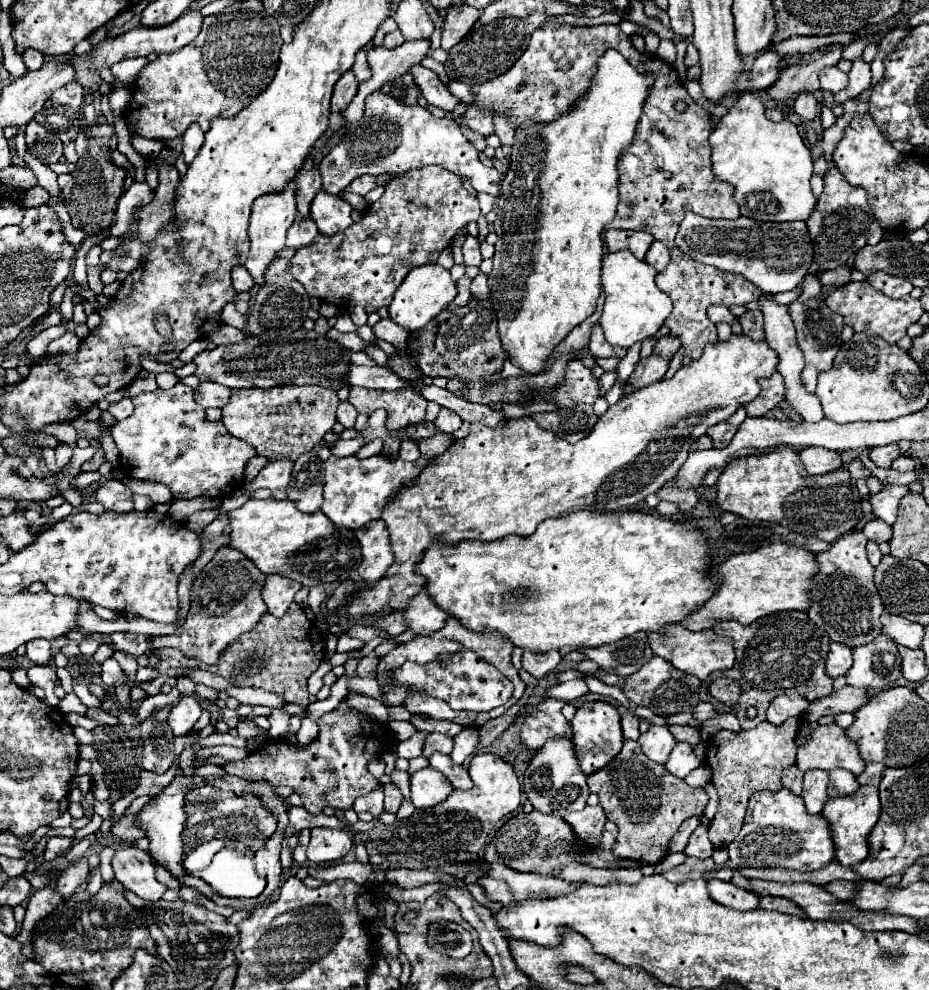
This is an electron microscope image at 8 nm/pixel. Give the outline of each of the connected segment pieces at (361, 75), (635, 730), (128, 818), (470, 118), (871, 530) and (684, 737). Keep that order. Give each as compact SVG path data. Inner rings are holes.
M359 51L357 53L357 59L355 59L355 65L353 65L353 73L359 81L365 81L369 79L369 65L367 65L367 53L365 51Z
M623 713L621 715L621 727L623 727L625 739L637 739L639 737L639 719L635 715Z
M145 795L145 797L137 797L131 807L125 811L125 815L111 827L111 835L119 837L119 839L125 839L129 843L135 843L137 839L145 837L145 831L141 827L137 827L137 815L141 811L141 807L145 807L147 803L151 801L151 795Z
M469 105L465 117L463 117L463 123L475 131L479 131L481 135L489 137L493 135L493 115L489 115L489 111L479 111L475 105Z
M875 519L875 521L871 521L871 523L865 525L863 533L865 533L867 539L871 539L875 543L883 543L883 541L891 539L891 525L887 525L881 519Z
M669 725L669 729L671 729L671 733L673 733L673 737L677 739L677 741L687 741L687 743L691 743L691 745L697 745L699 743L699 731L697 729L693 729L693 727L677 727L677 725Z

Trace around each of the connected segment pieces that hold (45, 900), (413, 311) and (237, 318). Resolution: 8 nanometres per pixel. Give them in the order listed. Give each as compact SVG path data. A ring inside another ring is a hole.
M49 881L43 889L33 891L33 895L29 897L27 915L25 915L25 921L23 921L23 931L17 935L17 941L23 945L23 955L27 955L29 959L33 959L31 937L33 937L35 925L45 915L49 915L49 911L53 911L53 907L57 907L61 901L63 901L63 897L55 891L55 881Z
M429 263L423 267L415 267L407 273L407 279L399 285L393 303L389 305L389 315L395 323L405 327L407 331L417 331L425 327L433 317L437 317L457 295L457 287L447 269L439 263Z
M227 303L227 307L223 309L223 321L225 325L233 325L239 327L239 331L245 331L245 315L235 309L235 303Z

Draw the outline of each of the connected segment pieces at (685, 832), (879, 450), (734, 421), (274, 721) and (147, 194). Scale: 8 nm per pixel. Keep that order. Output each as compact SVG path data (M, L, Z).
M697 817L687 819L687 821L677 829L673 841L669 843L669 853L683 853L685 847L687 847L687 841L689 841L689 837L691 837L691 833L695 831L695 827L697 827L699 823L701 823L701 821L699 821Z
M893 443L893 445L883 445L883 447L873 447L869 451L869 459L877 465L877 467L883 467L883 469L889 469L891 463L901 455L899 451L899 445Z
M739 407L737 413L733 413L733 417L729 417L729 419L725 419L725 421L721 421L721 423L709 427L707 435L713 439L713 447L715 447L715 449L723 449L723 447L727 447L727 445L731 443L733 435L737 433L739 425L741 425L745 419L747 419L745 407Z
M272 709L272 713L268 720L270 722L270 729L268 734L274 738L280 737L289 729L290 715L283 710Z
M135 181L119 199L117 203L117 223L111 225L111 235L127 235L129 227L135 223L133 213L139 209L139 205L151 203L155 197L155 191L147 185L147 181Z

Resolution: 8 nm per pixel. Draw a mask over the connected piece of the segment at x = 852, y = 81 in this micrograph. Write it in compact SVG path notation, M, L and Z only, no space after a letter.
M861 57L853 59L853 67L849 71L849 85L845 89L845 95L843 93L835 93L833 95L833 101L835 103L845 103L845 99L853 99L857 97L859 93L863 93L871 83L871 69L869 69L869 63L865 63Z

